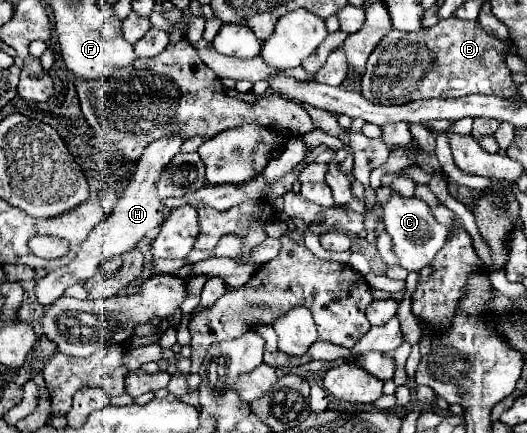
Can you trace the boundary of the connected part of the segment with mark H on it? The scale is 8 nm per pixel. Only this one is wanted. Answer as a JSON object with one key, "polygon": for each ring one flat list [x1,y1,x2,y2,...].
{"polygon":[[166,136,164,140,156,140,152,142,142,158,138,160,136,164,136,172,134,172,134,178,132,182,128,184,128,188,124,190,122,194,122,200,116,204,112,216,108,216,104,222,100,222,94,232,88,236,88,240,82,244,82,250,80,254,68,264,68,266,62,266,62,268,56,268,52,270,48,276,36,280,36,298,42,306,48,306,52,304,54,300,58,300,64,290,76,282,84,282,88,278,92,278,98,270,98,266,106,260,110,260,112,256,120,256,128,250,132,250,144,236,156,232,156,228,160,226,160,220,162,220,162,210,160,210,160,200,158,200,158,194,156,194,156,184,160,182,160,176,162,176,162,170,168,166,168,162,180,152,180,146,182,146,184,140,180,140,180,136]]}

